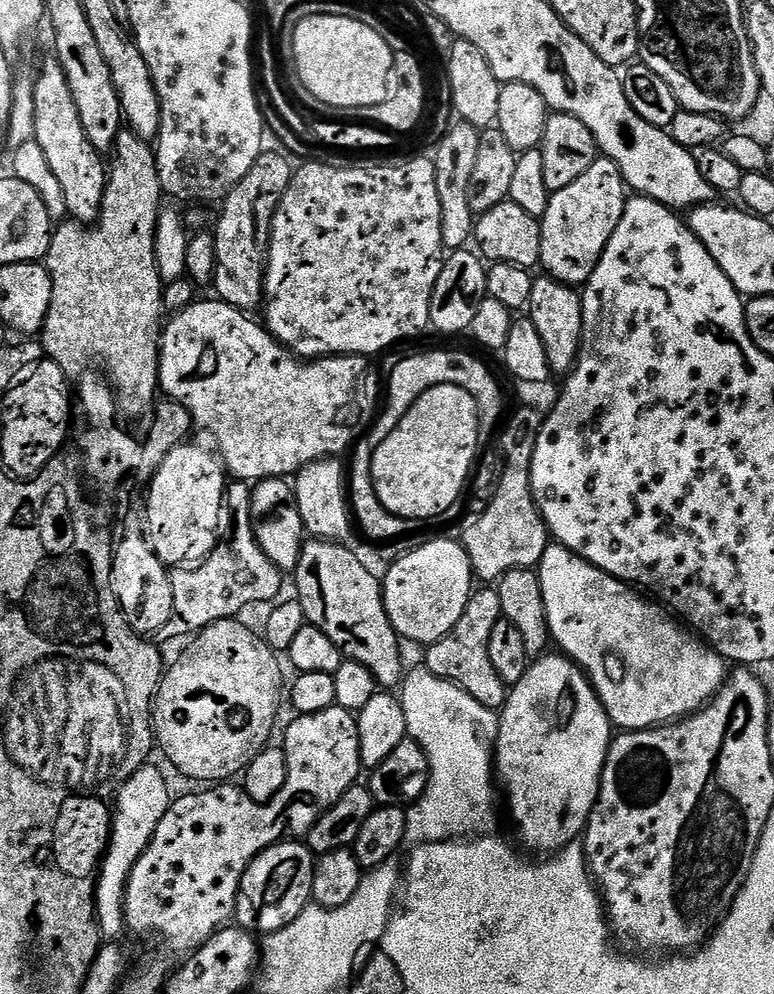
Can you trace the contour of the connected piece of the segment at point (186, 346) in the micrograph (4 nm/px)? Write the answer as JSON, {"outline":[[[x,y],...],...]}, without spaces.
{"outline":[[[197,299],[163,325],[160,341],[160,388],[163,395],[184,404],[193,417],[208,416],[208,432],[216,439],[215,447],[223,456],[227,471],[237,481],[292,478],[315,460],[339,457],[339,452],[346,451],[352,440],[348,411],[356,400],[356,387],[369,361],[363,356],[303,360],[278,343],[259,319],[240,312],[224,300],[211,299]]]}

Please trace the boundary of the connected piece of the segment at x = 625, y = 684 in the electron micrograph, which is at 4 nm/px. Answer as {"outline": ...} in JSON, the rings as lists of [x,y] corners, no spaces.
{"outline":[[[555,542],[549,543],[542,554],[538,571],[551,643],[555,647],[557,644],[560,647],[557,649],[583,670],[617,729],[655,728],[683,720],[700,711],[723,688],[726,679],[724,657],[706,646],[705,641],[693,635],[683,623],[673,619],[659,603],[643,600],[635,587],[606,574]]]}

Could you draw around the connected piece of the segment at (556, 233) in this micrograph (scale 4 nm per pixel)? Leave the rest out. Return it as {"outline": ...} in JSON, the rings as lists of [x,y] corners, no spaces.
{"outline":[[[598,158],[570,186],[551,193],[546,214],[540,220],[542,250],[539,267],[558,282],[583,286],[602,258],[602,250],[610,242],[624,213],[626,185],[613,160]]]}

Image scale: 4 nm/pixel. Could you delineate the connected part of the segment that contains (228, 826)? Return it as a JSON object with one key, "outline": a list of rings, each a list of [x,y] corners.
{"outline":[[[331,707],[314,714],[300,714],[297,720],[284,732],[282,747],[286,754],[286,786],[270,798],[270,802],[256,804],[244,792],[243,787],[208,786],[205,792],[193,791],[191,796],[172,800],[168,805],[154,838],[132,867],[128,885],[124,891],[124,923],[127,931],[148,940],[156,935],[156,940],[164,944],[168,952],[179,958],[198,951],[207,940],[225,927],[236,915],[236,895],[242,882],[242,874],[254,862],[262,850],[287,841],[289,838],[307,837],[308,831],[318,822],[318,818],[348,788],[362,776],[360,763],[360,743],[356,716],[345,708]]]}

